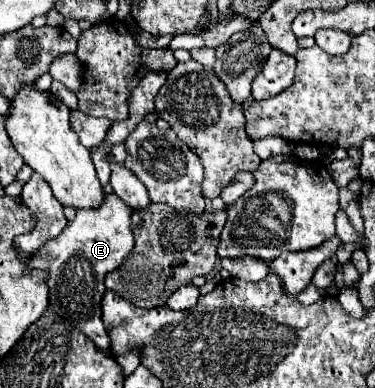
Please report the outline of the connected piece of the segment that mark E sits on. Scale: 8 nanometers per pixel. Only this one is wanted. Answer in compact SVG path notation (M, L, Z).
M106 194L100 208L76 212L76 218L68 222L64 232L48 240L30 260L30 268L48 272L46 286L50 288L48 298L54 314L64 318L72 328L78 328L100 350L110 350L110 338L102 324L104 278L108 272L114 272L134 248L130 214L132 210L116 194Z

